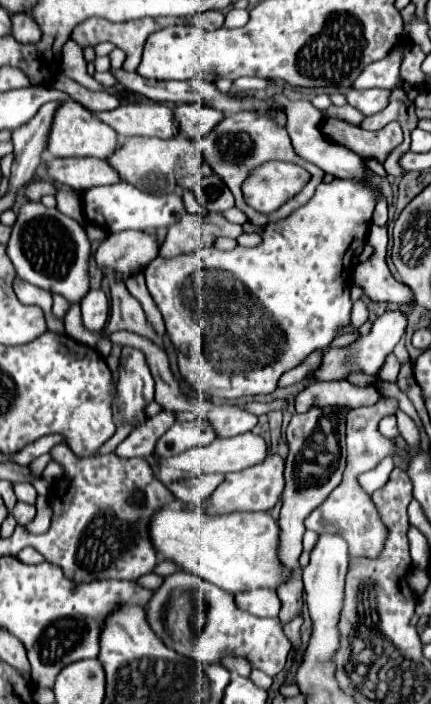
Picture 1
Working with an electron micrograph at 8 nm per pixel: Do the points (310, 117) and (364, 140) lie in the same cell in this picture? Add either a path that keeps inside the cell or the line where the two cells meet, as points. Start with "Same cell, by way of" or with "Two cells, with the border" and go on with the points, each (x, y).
Two cells, with the border (321, 122), (319, 130), (325, 138), (331, 140), (332, 143), (342, 145), (354, 151), (365, 159)

